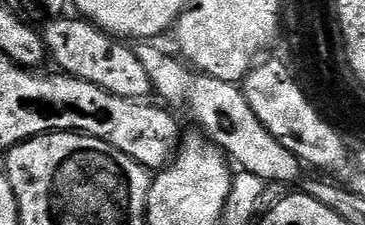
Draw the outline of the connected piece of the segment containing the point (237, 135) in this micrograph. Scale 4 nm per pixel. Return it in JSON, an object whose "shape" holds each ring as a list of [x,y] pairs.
{"shape":[[[140,41],[135,44],[134,50],[138,61],[142,61],[142,66],[150,77],[153,92],[157,96],[160,94],[165,99],[165,104],[173,103],[168,104],[173,108],[185,107],[192,114],[193,121],[201,127],[197,128],[235,166],[237,163],[241,172],[249,171],[270,185],[292,183],[299,179],[301,171],[304,170],[300,160],[258,121],[254,109],[250,109],[250,101],[246,101],[243,90],[237,84],[218,81],[218,77],[197,73],[187,62],[181,61],[175,54],[172,56],[159,51],[156,45],[152,41]]]}

